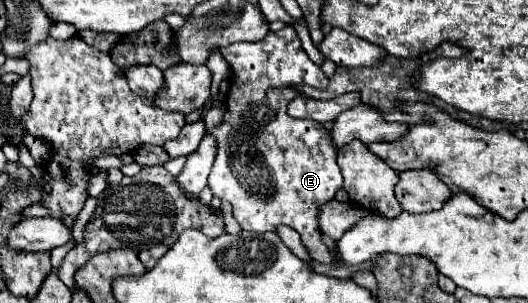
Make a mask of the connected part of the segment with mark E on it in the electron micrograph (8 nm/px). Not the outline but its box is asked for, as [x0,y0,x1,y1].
[209,26,343,264]

